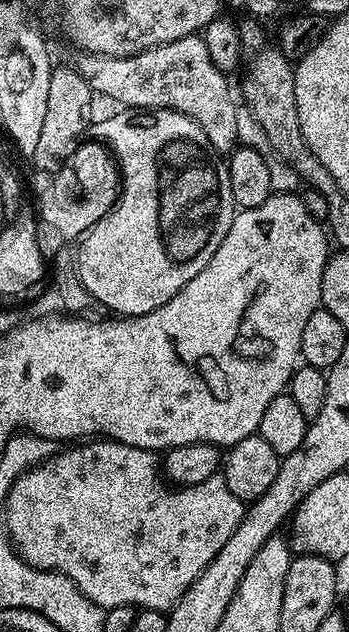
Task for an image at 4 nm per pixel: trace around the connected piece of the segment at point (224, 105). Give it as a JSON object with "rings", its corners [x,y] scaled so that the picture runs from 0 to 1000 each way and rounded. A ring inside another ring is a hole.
{"rings":[[[553,55],[387,84],[370,90],[295,90],[278,84],[241,84],[232,97],[212,103],[218,114],[235,119],[264,141],[266,149],[312,153],[321,160],[347,160],[347,168],[372,172],[496,172],[567,195],[579,207],[590,207],[590,220],[619,241],[650,245],[682,229],[682,171],[679,161],[665,161],[665,147],[653,142],[656,123],[602,93],[602,81],[590,81],[582,57]]]}

